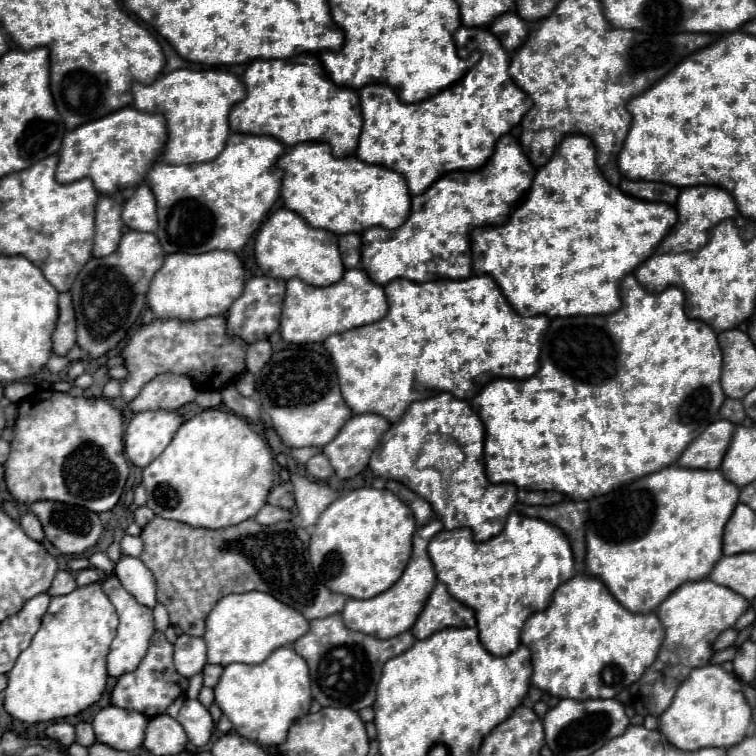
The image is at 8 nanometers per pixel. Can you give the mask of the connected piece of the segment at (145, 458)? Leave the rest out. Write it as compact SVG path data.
M145 411L137 413L125 431L125 455L137 467L147 467L173 439L181 427L183 415L177 411Z

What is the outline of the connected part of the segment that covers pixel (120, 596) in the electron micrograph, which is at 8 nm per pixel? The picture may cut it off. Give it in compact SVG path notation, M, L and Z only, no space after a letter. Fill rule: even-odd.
M117 577L105 579L105 583L103 583L103 591L107 593L109 601L115 605L117 615L119 615L117 635L115 635L115 639L113 639L113 643L111 643L111 653L109 653L109 657L107 657L107 671L109 671L111 677L121 677L123 673L135 671L137 665L141 663L141 659L143 659L145 653L147 653L147 647L149 647L151 635L153 635L153 631L155 631L153 611L151 611L149 607L139 605L139 603L135 601L135 597L123 589L123 585L119 583Z

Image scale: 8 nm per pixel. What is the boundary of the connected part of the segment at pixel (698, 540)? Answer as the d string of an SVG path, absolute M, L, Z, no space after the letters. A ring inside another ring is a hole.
M665 467L619 487L609 495L589 501L585 573L599 577L611 595L633 613L655 611L679 585L709 577L723 555L723 529L739 503L739 487L723 477L719 469Z

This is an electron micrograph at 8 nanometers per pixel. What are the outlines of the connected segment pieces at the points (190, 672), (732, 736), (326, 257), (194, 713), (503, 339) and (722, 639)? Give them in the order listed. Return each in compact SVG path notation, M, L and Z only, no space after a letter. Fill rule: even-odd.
M179 635L175 641L175 669L187 679L201 673L207 665L205 649L207 647L201 637Z
M705 665L691 671L689 679L677 689L671 707L659 717L659 731L683 751L703 747L731 747L743 741L749 731L753 713L743 695L741 681L721 665Z
M277 209L263 223L255 239L255 259L267 277L285 279L285 281L299 277L301 281L315 287L333 285L345 273L345 267L339 255L337 235L325 229L311 227L307 221L303 221L303 217L299 217L291 209Z
M185 699L183 707L177 715L177 721L183 725L189 741L195 747L203 747L211 739L211 733L215 727L213 717L207 711L207 707L201 705L197 699Z
M473 275L461 281L437 279L427 283L395 279L385 285L385 295L389 301L389 313L381 321L325 339L325 349L335 363L343 399L353 413L377 413L387 421L397 423L407 407L423 397L449 391L459 399L467 399L471 389L479 383L497 377L527 379L539 369L539 353L549 327L549 317L521 317L515 313L499 285L495 285L487 275Z
M727 629L727 631L723 631L723 633L717 637L713 649L715 649L715 651L727 649L727 647L731 647L731 645L735 643L735 639L737 639L737 631L735 631L735 629Z

